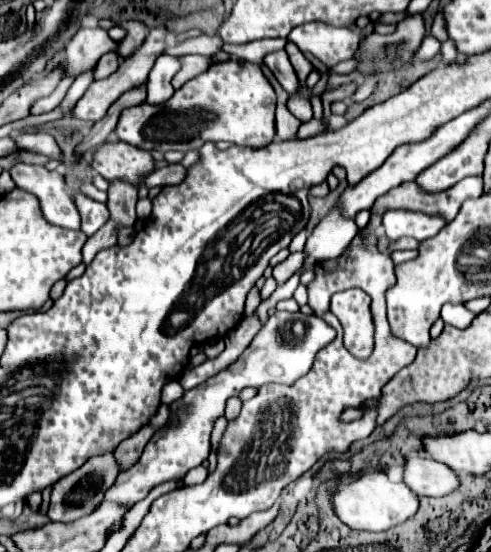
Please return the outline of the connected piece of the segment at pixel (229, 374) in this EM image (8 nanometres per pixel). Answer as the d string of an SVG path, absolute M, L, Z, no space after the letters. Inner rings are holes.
M275 312L273 316L269 316L269 320L257 332L253 342L245 348L245 352L233 364L229 364L227 368L223 368L221 372L217 372L197 388L187 390L179 400L169 404L171 408L169 422L161 430L157 430L157 434L153 434L137 466L117 476L117 482L105 492L103 502L113 502L117 506L133 506L139 500L143 500L151 492L151 488L169 480L183 480L191 468L207 460L211 452L211 444L209 444L211 430L215 426L215 420L223 416L225 404L231 396L237 396L247 386L261 388L263 384L269 384L269 382L291 386L297 378L301 378L311 368L313 356L321 348L325 348L333 338L335 338L335 330L315 314L305 316L301 312L297 314ZM297 318L307 326L307 334L303 336L301 342L287 342L283 334L279 334L279 330L285 328L287 322L293 322Z

